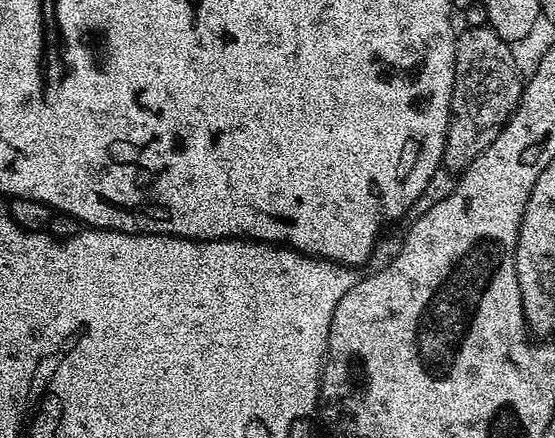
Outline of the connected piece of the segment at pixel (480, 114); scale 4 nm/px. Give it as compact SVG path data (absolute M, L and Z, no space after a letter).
M465 27L456 38L452 113L448 119L448 133L444 143L445 169L459 174L498 138L505 124L518 106L522 91L522 76L516 65L513 45L490 27Z

